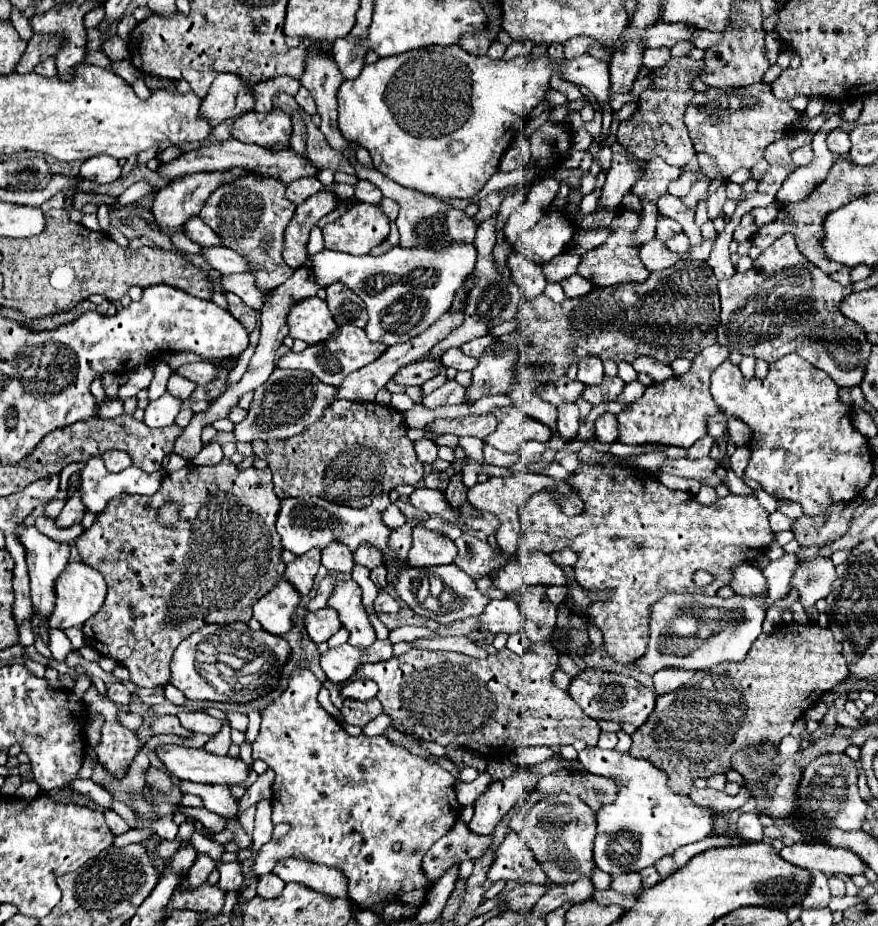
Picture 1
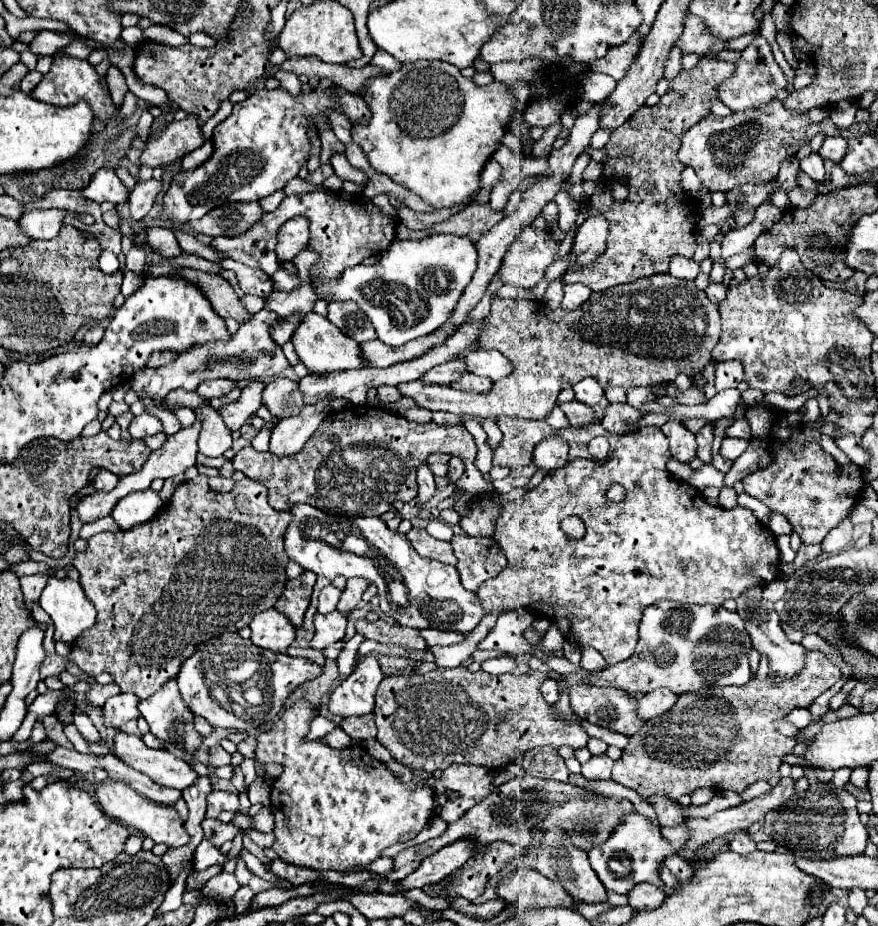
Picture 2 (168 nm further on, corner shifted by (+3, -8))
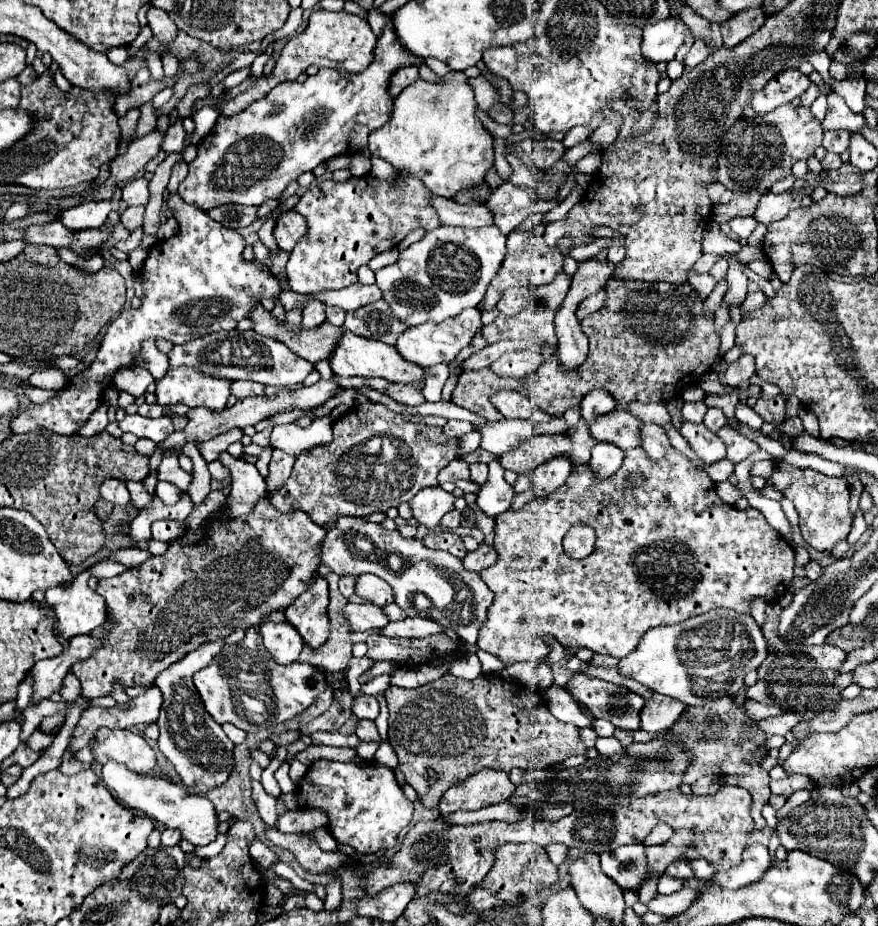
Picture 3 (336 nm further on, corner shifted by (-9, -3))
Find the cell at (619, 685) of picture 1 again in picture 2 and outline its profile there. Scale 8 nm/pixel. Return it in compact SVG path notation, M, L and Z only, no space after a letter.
M572 686L570 706L582 720L626 736L636 734L644 726L636 714L638 700L618 688Z

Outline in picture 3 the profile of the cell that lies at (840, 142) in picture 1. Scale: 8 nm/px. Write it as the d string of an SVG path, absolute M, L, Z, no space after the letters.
M836 129L836 131L826 131L824 133L824 149L832 151L832 153L844 153L848 149L848 141L850 141L850 131L844 129Z

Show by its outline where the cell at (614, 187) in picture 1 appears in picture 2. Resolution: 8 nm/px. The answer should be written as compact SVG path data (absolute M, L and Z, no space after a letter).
M598 212L590 214L574 236L572 252L576 254L576 260L568 264L568 270L578 270L580 266L586 266L596 256L600 256L606 246L606 236L608 236L606 218Z

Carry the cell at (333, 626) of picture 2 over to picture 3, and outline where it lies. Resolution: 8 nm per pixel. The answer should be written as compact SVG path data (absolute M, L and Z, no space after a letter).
M348 603L342 609L342 615L346 617L350 625L350 633L362 633L374 627L384 627L388 625L388 617L382 613L380 607L372 603Z

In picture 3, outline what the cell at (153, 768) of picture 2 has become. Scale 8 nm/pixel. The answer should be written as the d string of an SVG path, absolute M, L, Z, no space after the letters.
M100 729L96 733L100 745L94 749L96 761L102 765L116 761L126 765L138 775L162 775L164 771L158 765L152 745L140 735L128 729Z

